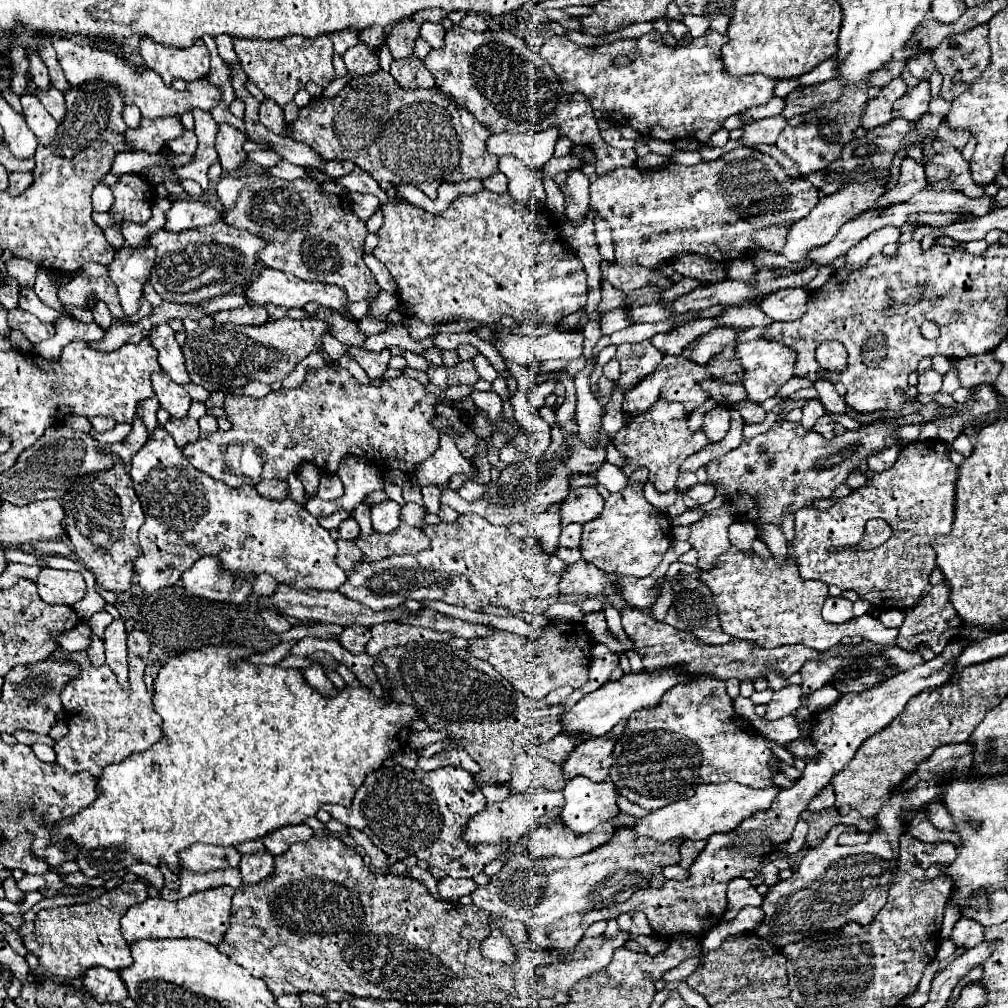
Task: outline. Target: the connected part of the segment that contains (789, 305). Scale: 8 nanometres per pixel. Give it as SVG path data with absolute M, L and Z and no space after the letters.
M788 288L764 296L760 300L760 308L772 320L790 322L790 320L798 320L806 312L806 302L808 302L806 290Z

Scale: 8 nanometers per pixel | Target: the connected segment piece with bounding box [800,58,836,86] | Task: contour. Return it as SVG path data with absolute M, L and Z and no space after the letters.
M830 58L822 64L818 64L812 72L800 76L802 86L812 86L812 84L822 84L826 80L832 80L836 76L836 58Z

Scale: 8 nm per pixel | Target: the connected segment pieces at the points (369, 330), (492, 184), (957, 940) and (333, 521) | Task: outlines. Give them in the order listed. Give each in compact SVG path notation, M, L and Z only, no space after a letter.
M363 317L358 322L358 326L366 336L371 336L373 334L378 334L387 329L388 323L381 322L376 319L371 319L367 317Z
M498 172L496 176L490 176L490 180L484 180L482 182L486 190L490 192L506 192L508 186L506 186L506 176L502 172Z
M960 918L950 934L950 940L958 946L958 948L974 948L984 940L984 926L980 928L980 924L976 924L976 920L968 920L968 918Z
M338 510L338 512L334 512L334 514L330 514L330 516L322 516L322 518L318 518L318 522L326 528L326 530L336 530L338 526L340 526L340 522L342 520L346 520L350 514L348 512L344 512L344 510Z

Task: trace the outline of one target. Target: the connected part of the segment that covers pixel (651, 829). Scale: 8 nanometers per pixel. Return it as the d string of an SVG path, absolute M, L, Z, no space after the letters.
M724 782L724 784L704 784L696 788L696 794L688 800L680 800L674 804L668 804L664 808L658 808L650 812L646 818L636 818L630 814L620 812L614 820L616 824L630 824L636 836L648 836L654 840L670 840L676 836L684 836L688 840L706 840L708 836L716 832L732 832L732 828L738 828L742 820L750 818L758 810L768 810L772 800L776 798L776 792L780 792L780 786L768 786L768 788L748 788L740 786L736 782Z

